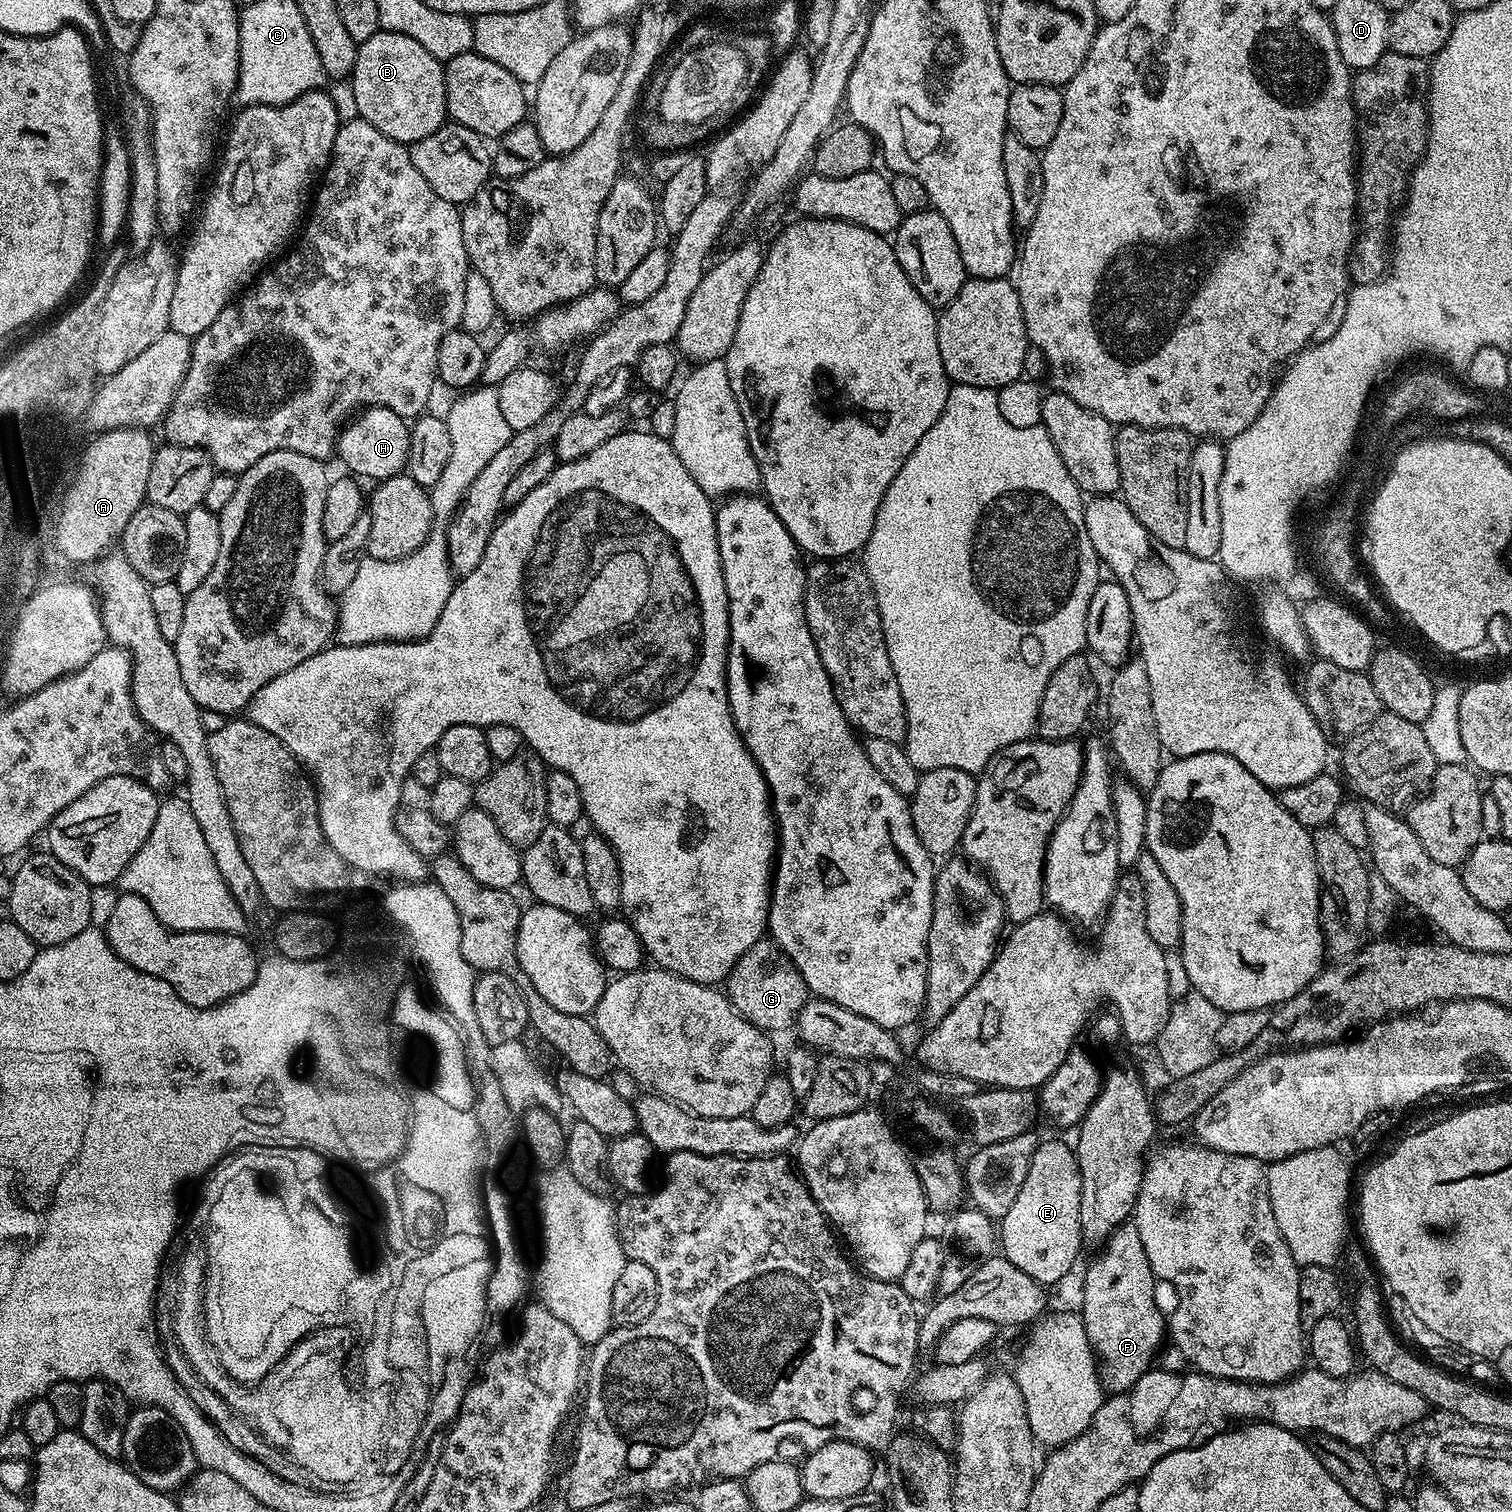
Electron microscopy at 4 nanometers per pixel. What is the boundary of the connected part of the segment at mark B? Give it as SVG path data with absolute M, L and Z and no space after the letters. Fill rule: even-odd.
M383 30L376 32L374 38L366 38L356 49L354 66L350 83L354 90L354 102L358 102L356 111L359 119L370 122L374 130L382 130L386 138L394 138L394 142L410 146L426 134L434 134L449 119L446 106L446 82L444 81L444 64L414 42L414 38L406 38L406 34L394 34Z

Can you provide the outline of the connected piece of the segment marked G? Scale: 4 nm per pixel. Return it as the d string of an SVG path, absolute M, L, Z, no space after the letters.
M771 938L754 942L754 946L738 958L726 981L726 995L739 1016L769 1034L780 1032L783 1028L791 1029L804 1003L810 999L802 974Z

